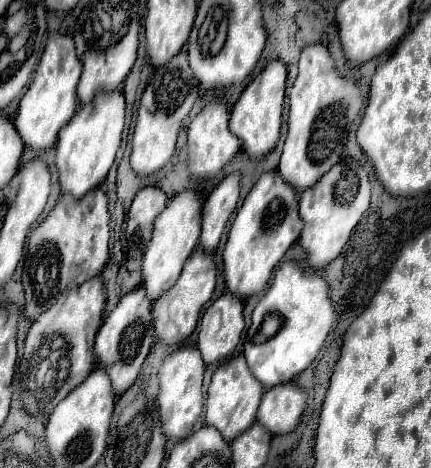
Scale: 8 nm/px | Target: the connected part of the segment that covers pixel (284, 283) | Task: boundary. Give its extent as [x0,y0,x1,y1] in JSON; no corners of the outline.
[243,261,337,389]

